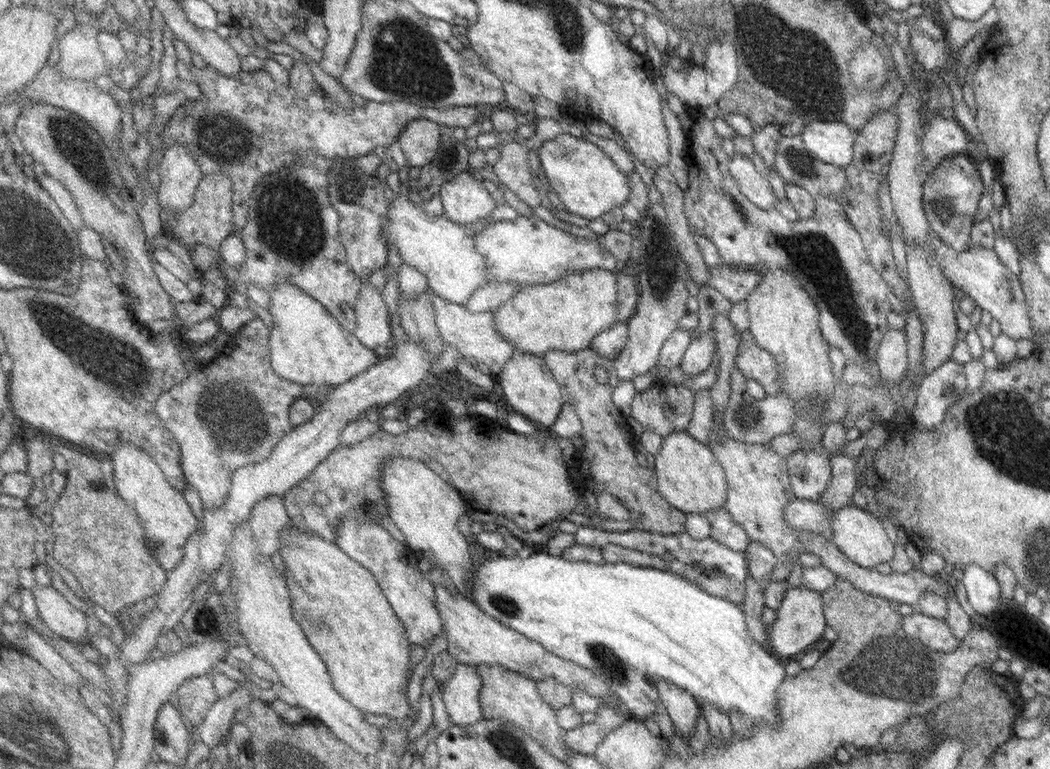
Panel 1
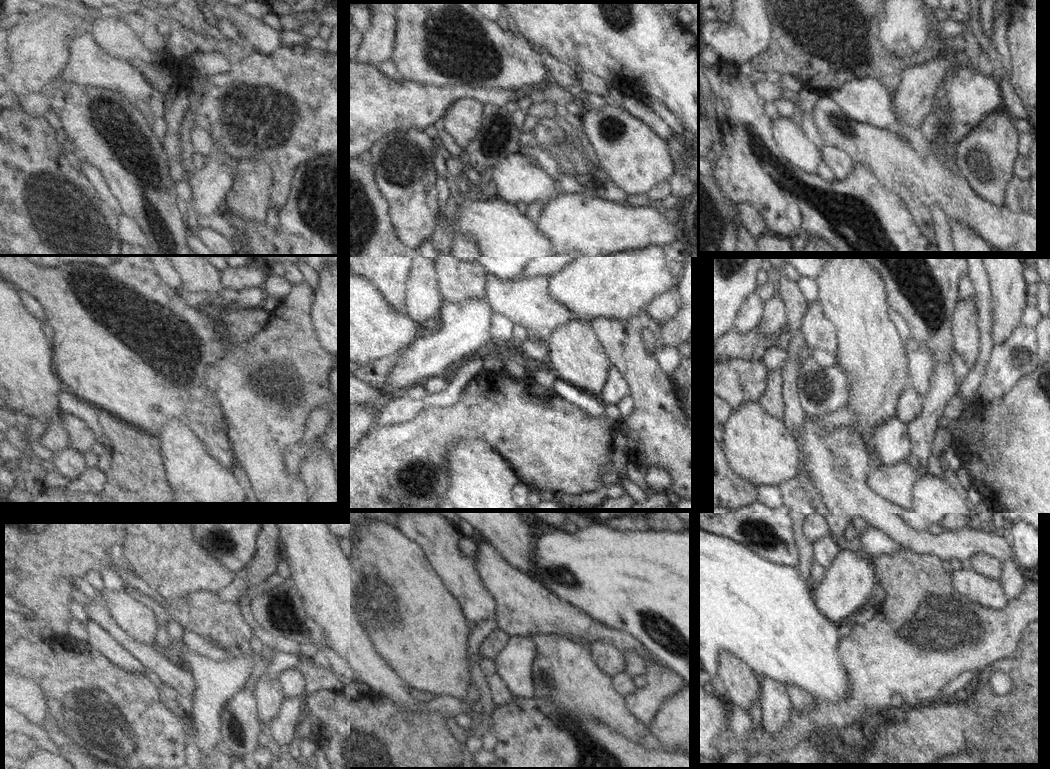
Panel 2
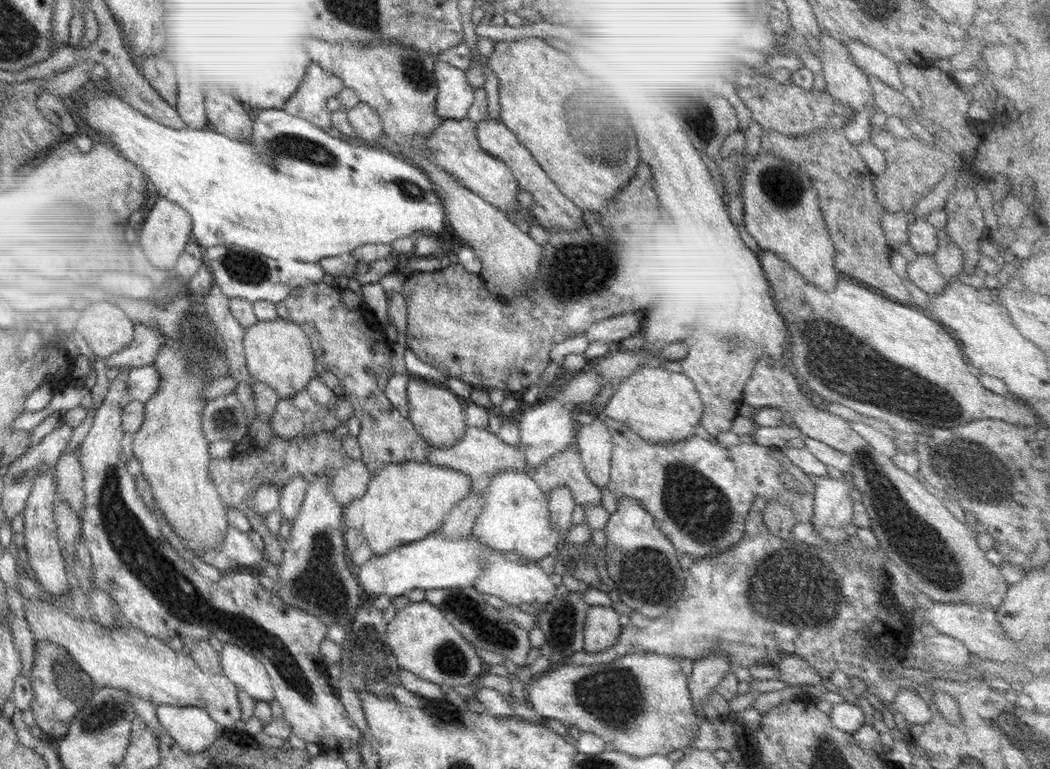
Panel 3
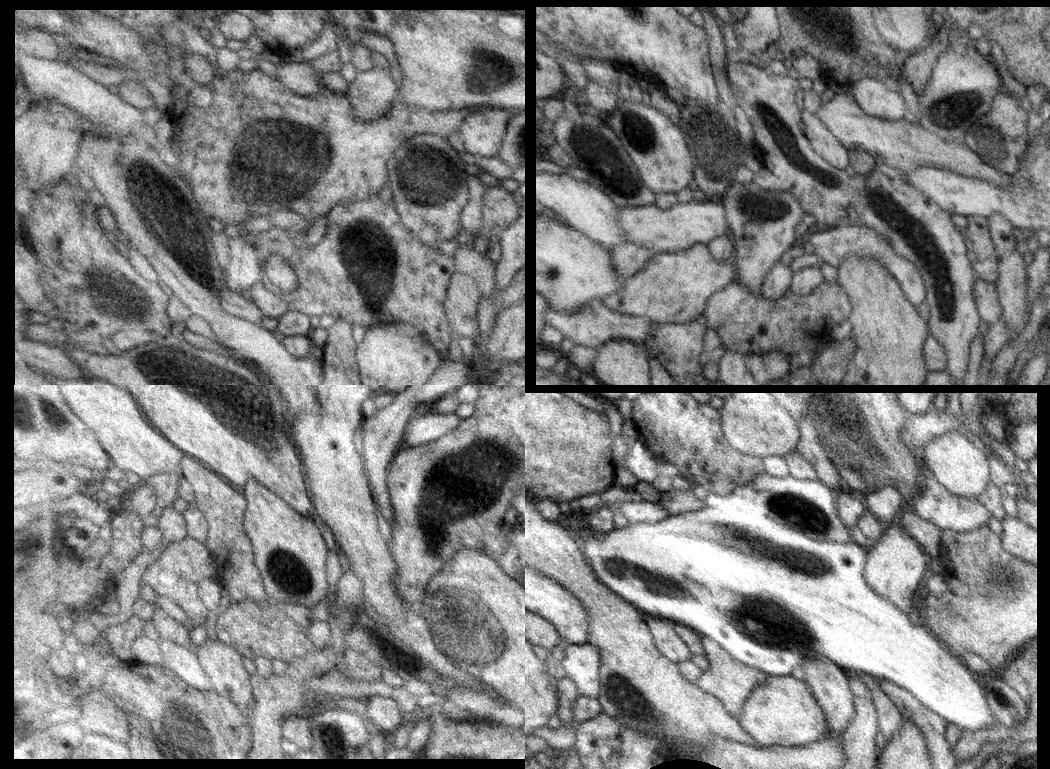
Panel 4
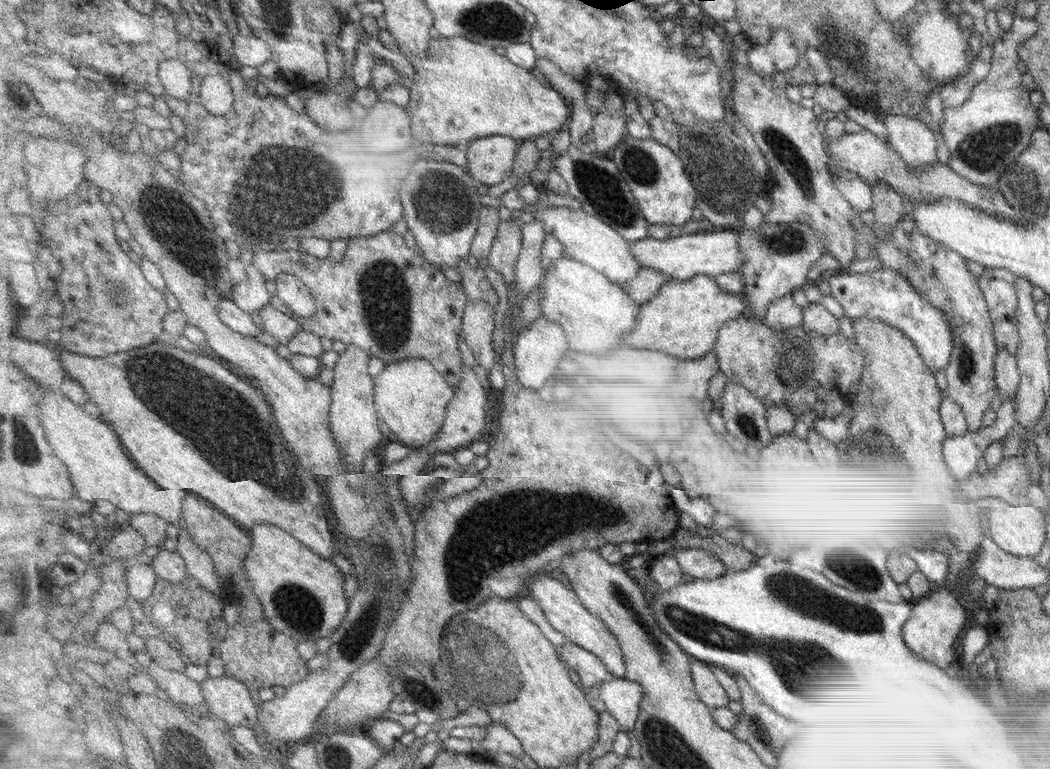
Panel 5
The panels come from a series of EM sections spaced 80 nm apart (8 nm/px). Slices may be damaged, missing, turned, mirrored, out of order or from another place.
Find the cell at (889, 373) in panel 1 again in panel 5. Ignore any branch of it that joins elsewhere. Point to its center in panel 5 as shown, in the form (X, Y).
(1005, 371)

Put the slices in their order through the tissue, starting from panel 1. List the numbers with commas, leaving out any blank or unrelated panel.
1, 2, 3, 4, 5

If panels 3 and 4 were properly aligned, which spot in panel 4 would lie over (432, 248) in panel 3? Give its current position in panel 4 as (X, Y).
(588, 515)

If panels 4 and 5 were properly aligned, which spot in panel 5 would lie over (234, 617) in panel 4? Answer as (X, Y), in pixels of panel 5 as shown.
(238, 648)

